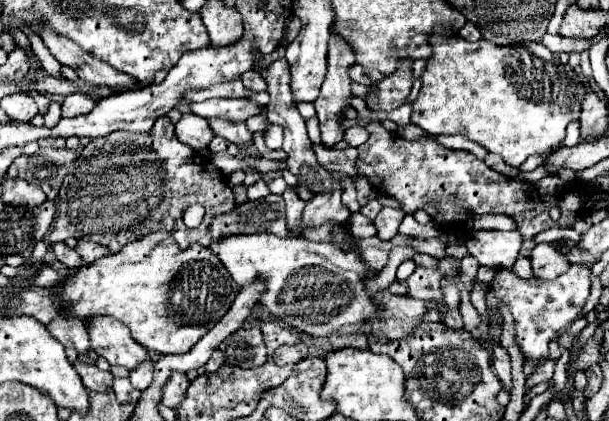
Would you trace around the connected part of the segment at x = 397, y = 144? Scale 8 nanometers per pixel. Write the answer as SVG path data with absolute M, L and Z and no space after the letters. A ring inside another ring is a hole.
M369 122L363 128L369 132L369 140L357 148L357 172L367 178L371 186L393 196L407 214L421 208L445 232L461 230L461 222L467 222L473 214L507 214L519 224L519 232L523 234L523 256L531 254L535 246L533 236L553 226L539 192L531 184L507 182L475 154L467 150L449 150L425 138L409 142L387 132L381 122Z

